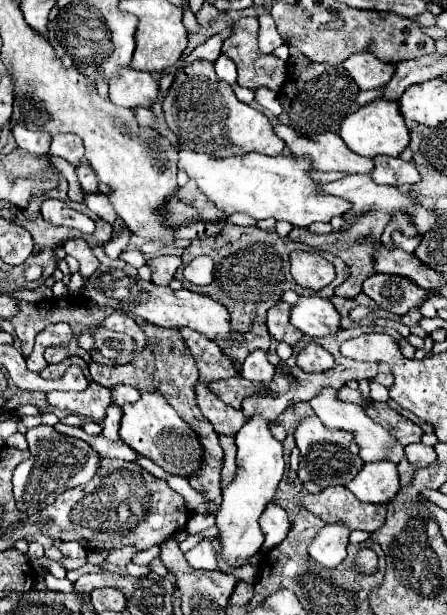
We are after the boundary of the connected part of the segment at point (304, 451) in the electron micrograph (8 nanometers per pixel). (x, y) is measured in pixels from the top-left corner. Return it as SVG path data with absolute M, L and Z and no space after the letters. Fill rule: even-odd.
M316 414L302 418L302 422L294 430L294 438L296 438L296 446L300 448L298 478L302 482L312 480L320 486L348 484L364 464L358 456L358 444L352 440L352 434L324 426Z

